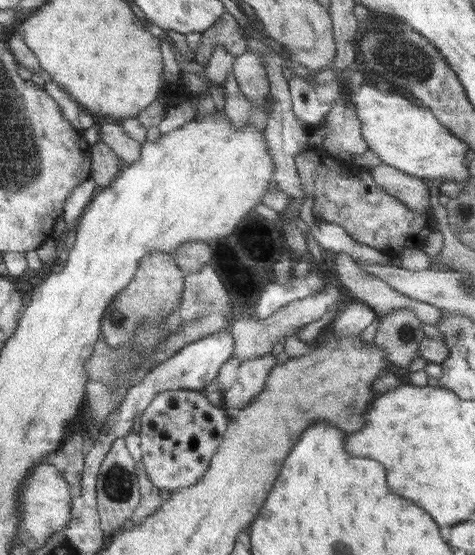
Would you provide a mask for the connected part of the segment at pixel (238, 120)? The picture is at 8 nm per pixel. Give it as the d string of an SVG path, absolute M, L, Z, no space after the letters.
M231 71L226 74L226 80L221 87L224 89L223 99L225 100L223 112L228 116L228 120L236 128L246 126L248 124L248 113L250 113L252 107L246 96L238 89L238 84Z

